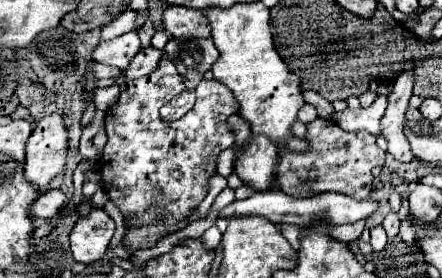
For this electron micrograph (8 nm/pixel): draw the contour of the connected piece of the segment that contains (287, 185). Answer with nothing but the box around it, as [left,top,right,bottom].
[277,118,385,200]

